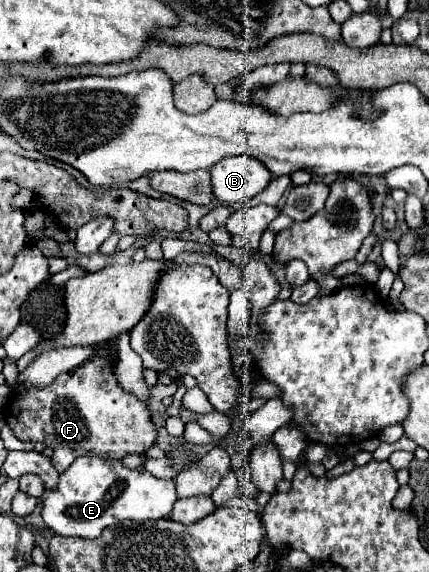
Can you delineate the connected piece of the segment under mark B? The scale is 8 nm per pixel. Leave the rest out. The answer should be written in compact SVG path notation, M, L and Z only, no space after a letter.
M245 155L221 159L211 169L213 193L223 203L245 203L267 189L273 175L259 163Z

